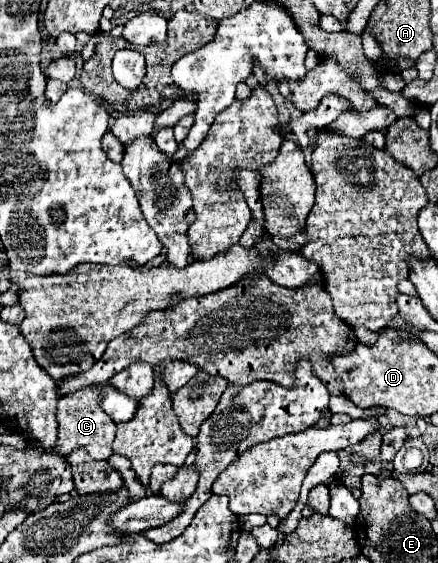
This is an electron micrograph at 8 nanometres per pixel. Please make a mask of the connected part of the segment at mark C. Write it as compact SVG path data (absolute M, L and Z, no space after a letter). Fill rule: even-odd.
M85 387L73 391L59 399L57 405L57 421L59 421L59 439L53 445L53 451L61 457L67 457L77 447L85 447L93 459L109 459L113 453L115 439L115 421L101 409L101 391L97 387Z

